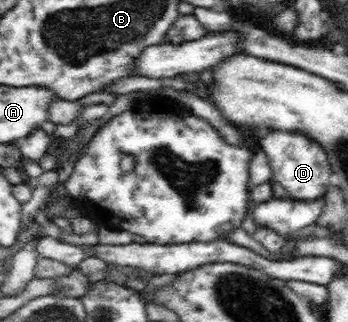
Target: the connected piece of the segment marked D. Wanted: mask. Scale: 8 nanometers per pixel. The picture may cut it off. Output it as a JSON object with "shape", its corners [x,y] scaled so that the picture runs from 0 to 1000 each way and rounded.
{"shape":[[[790,401],[790,410],[773,410],[750,435],[747,460],[756,460],[770,509],[779,509],[782,556],[819,584],[830,612],[848,621],[911,621],[917,609],[934,609],[954,537],[943,475],[882,413]]]}

